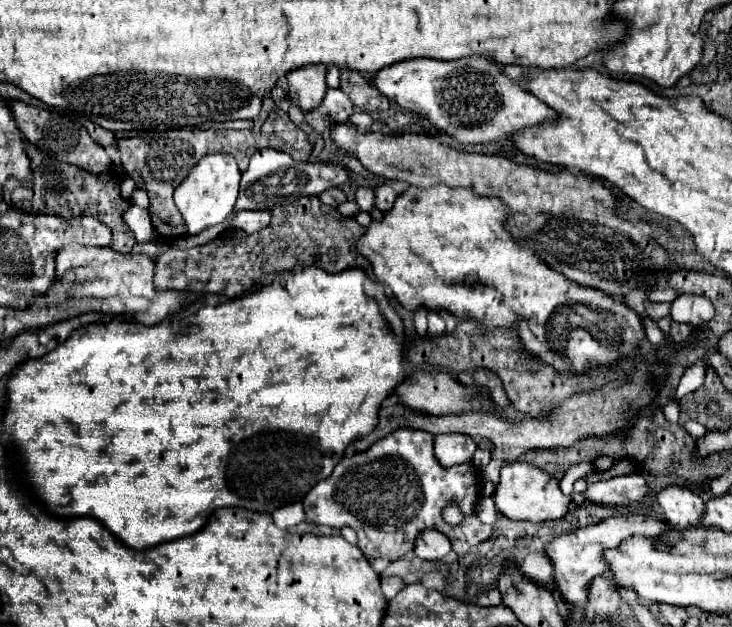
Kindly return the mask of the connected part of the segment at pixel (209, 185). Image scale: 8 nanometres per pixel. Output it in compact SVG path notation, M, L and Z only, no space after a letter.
M214 153L200 159L200 163L190 171L190 175L174 191L176 207L180 209L190 235L198 235L206 227L218 225L228 215L234 213L234 203L238 197L238 183L240 183L240 169L232 155Z

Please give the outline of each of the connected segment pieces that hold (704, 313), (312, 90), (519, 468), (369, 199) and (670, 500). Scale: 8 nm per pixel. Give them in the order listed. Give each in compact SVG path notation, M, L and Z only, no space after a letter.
M680 295L672 303L670 317L678 323L700 327L714 317L714 305L706 297L700 297L700 295Z
M324 65L300 67L292 73L288 73L286 79L290 85L292 103L298 105L304 113L316 109L320 105L320 101L324 99L324 93L328 89Z
M508 463L502 467L500 483L494 493L496 509L512 519L512 521L530 521L530 523L542 523L542 521L558 521L562 515L568 513L570 497L562 495L558 487L558 479L548 475L546 471L530 465L530 463Z
M356 187L354 197L356 197L356 203L358 203L360 209L370 211L374 207L374 193L372 193L370 187Z
M670 485L656 493L656 501L664 511L664 517L676 527L676 529L686 529L688 523L698 523L704 515L704 501L698 493Z

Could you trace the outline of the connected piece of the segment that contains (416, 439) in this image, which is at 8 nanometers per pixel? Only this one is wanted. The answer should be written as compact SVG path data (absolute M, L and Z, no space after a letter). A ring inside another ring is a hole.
M398 429L388 437L376 441L370 449L344 457L334 467L330 477L316 483L316 487L306 493L302 503L304 503L308 521L316 525L328 525L332 529L342 529L344 525L352 527L358 535L358 547L366 557L372 557L372 559L382 557L386 561L396 561L404 557L408 551L414 549L416 535L426 527L432 527L444 533L450 539L452 549L460 557L466 555L470 547L492 537L492 527L484 525L474 511L478 501L478 477L476 473L472 473L472 465L468 463L462 463L450 469L440 467L440 463L432 453L432 447L434 447L434 437L430 433L420 433L414 429ZM448 503L456 503L462 509L462 513L468 515L468 521L462 521L460 525L448 525L442 517L442 509Z

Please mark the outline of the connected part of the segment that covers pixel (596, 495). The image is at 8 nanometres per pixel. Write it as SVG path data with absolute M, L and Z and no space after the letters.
M624 475L590 483L584 497L596 505L622 505L628 501L640 501L646 491L648 485L640 475Z

